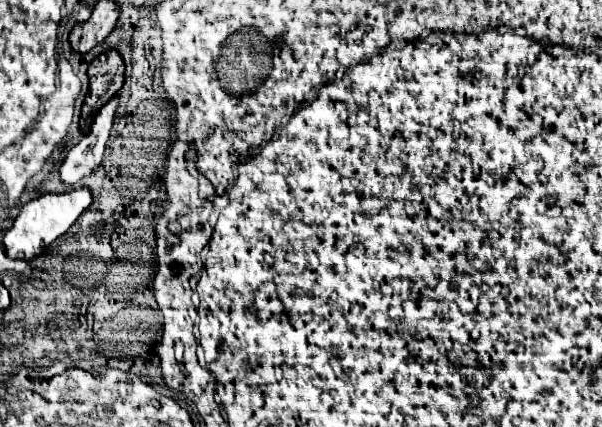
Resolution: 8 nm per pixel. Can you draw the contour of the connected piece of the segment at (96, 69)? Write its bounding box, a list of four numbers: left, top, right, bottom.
[87,50,125,110]

